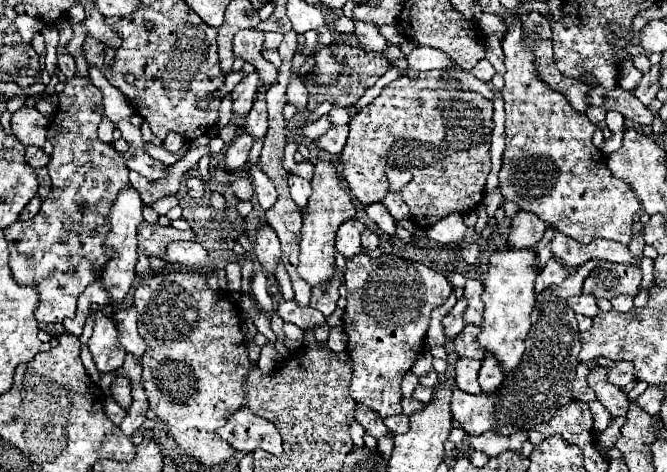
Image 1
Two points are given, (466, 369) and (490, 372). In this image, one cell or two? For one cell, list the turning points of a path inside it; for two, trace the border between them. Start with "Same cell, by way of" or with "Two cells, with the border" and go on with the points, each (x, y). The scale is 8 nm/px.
Two cells, with the border (481, 359), (481, 368), (479, 371), (478, 380), (483, 391)

